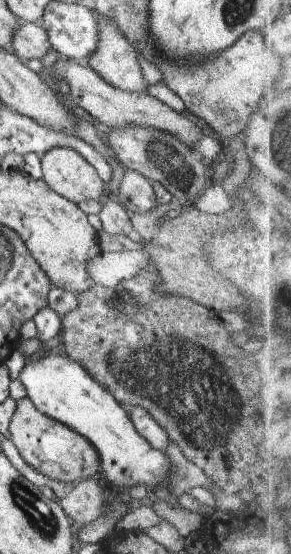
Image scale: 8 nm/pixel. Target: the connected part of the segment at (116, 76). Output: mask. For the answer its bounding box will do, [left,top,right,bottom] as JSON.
[88,16,147,94]

